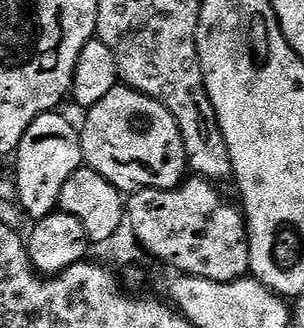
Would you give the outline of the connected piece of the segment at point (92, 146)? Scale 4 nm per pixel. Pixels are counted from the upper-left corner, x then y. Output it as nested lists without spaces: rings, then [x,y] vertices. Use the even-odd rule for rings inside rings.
[[[117,84],[110,92],[106,92],[103,100],[98,104],[87,107],[84,118],[84,126],[79,127],[80,143],[84,153],[84,161],[87,169],[101,174],[114,188],[122,192],[132,192],[137,188],[145,190],[175,190],[185,181],[188,161],[186,160],[186,148],[182,140],[182,132],[166,112],[158,100],[146,96],[137,90],[131,90],[129,86]]]

